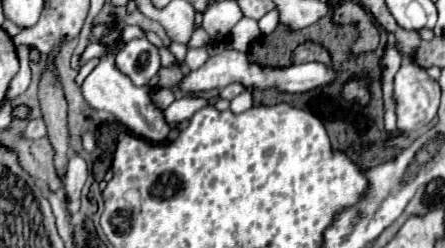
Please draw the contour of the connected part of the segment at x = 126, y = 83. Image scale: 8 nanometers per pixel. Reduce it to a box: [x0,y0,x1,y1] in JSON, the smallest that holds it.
[81,18,169,142]

